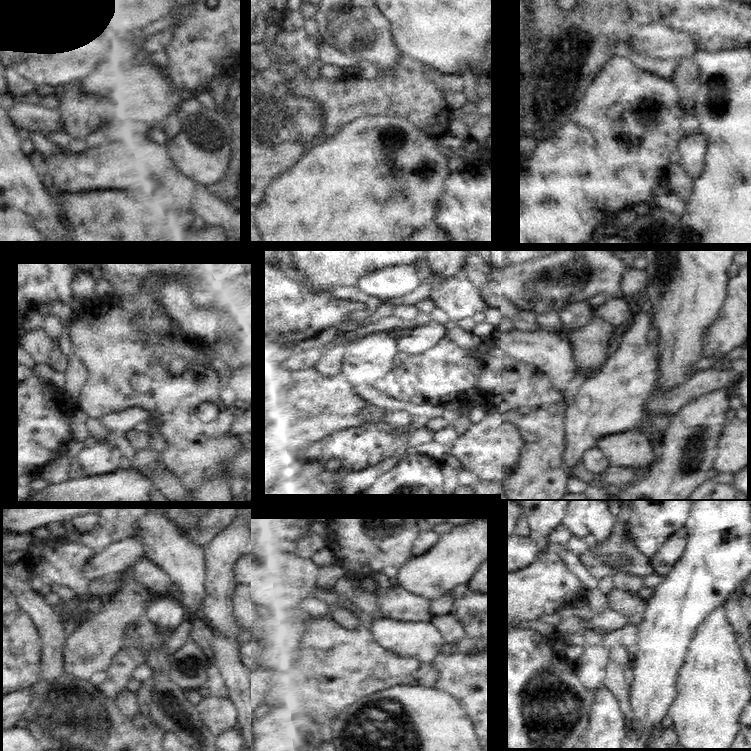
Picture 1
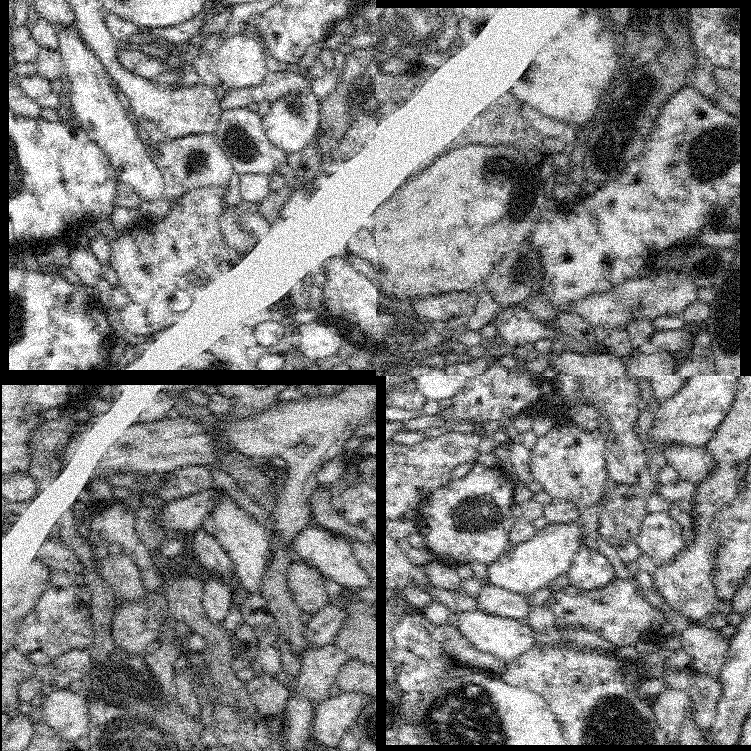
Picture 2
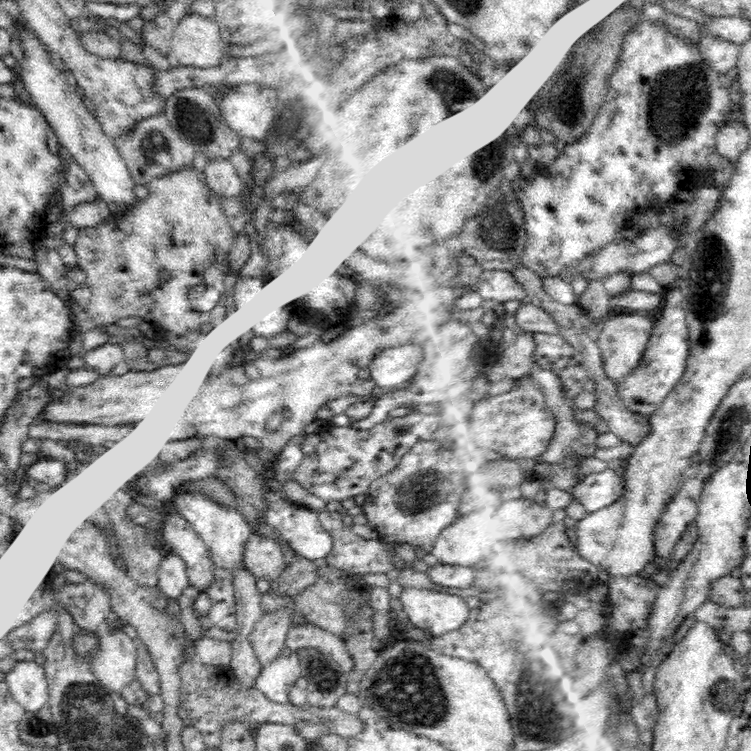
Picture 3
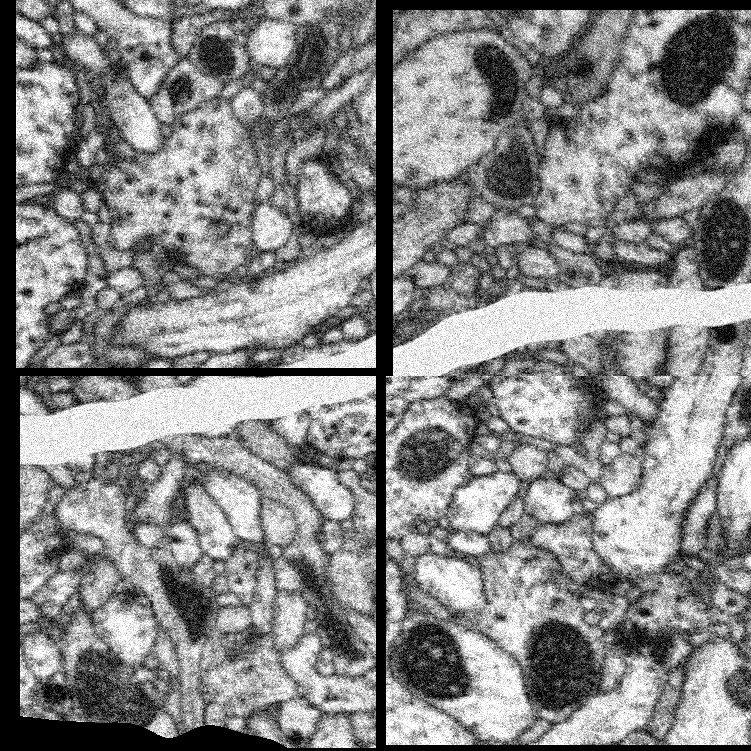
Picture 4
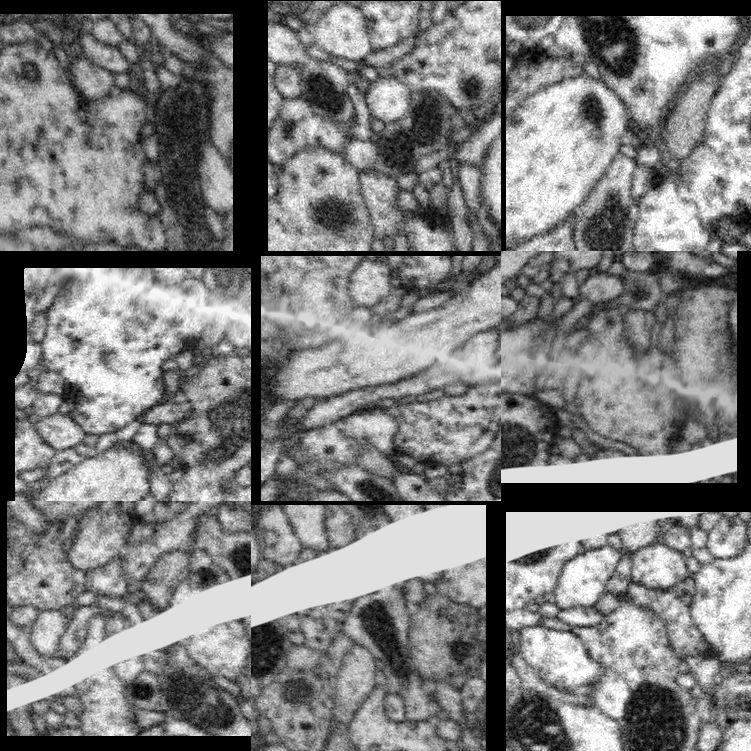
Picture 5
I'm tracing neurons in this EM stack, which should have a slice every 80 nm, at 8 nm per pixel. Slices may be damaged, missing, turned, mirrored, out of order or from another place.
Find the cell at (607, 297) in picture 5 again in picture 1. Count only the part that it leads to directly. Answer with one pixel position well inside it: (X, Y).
(549, 350)

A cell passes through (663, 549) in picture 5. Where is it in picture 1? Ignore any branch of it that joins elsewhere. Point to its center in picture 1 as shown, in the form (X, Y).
(518, 552)

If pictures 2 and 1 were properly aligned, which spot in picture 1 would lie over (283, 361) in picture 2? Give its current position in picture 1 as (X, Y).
(219, 407)

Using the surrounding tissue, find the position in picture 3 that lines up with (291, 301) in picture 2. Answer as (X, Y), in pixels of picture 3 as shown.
(223, 264)

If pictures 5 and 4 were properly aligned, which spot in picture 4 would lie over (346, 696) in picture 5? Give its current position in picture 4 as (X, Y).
(279, 652)

